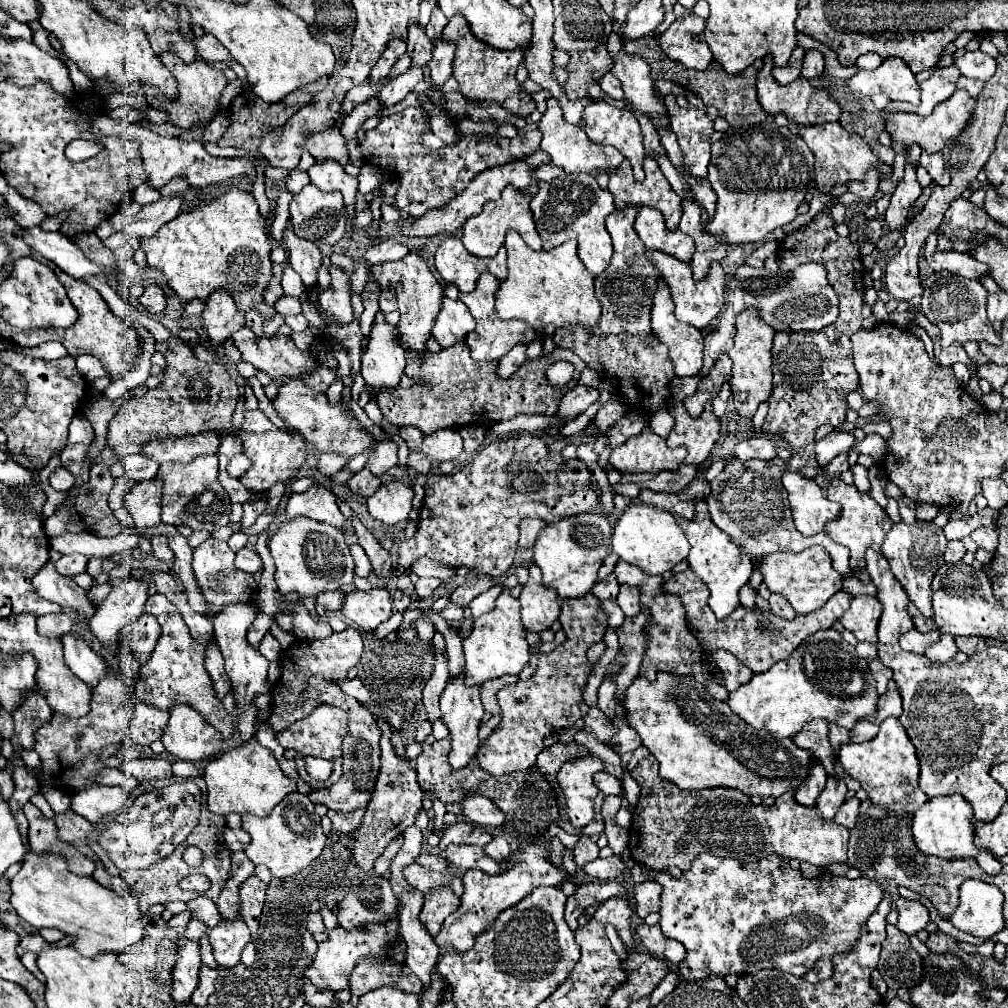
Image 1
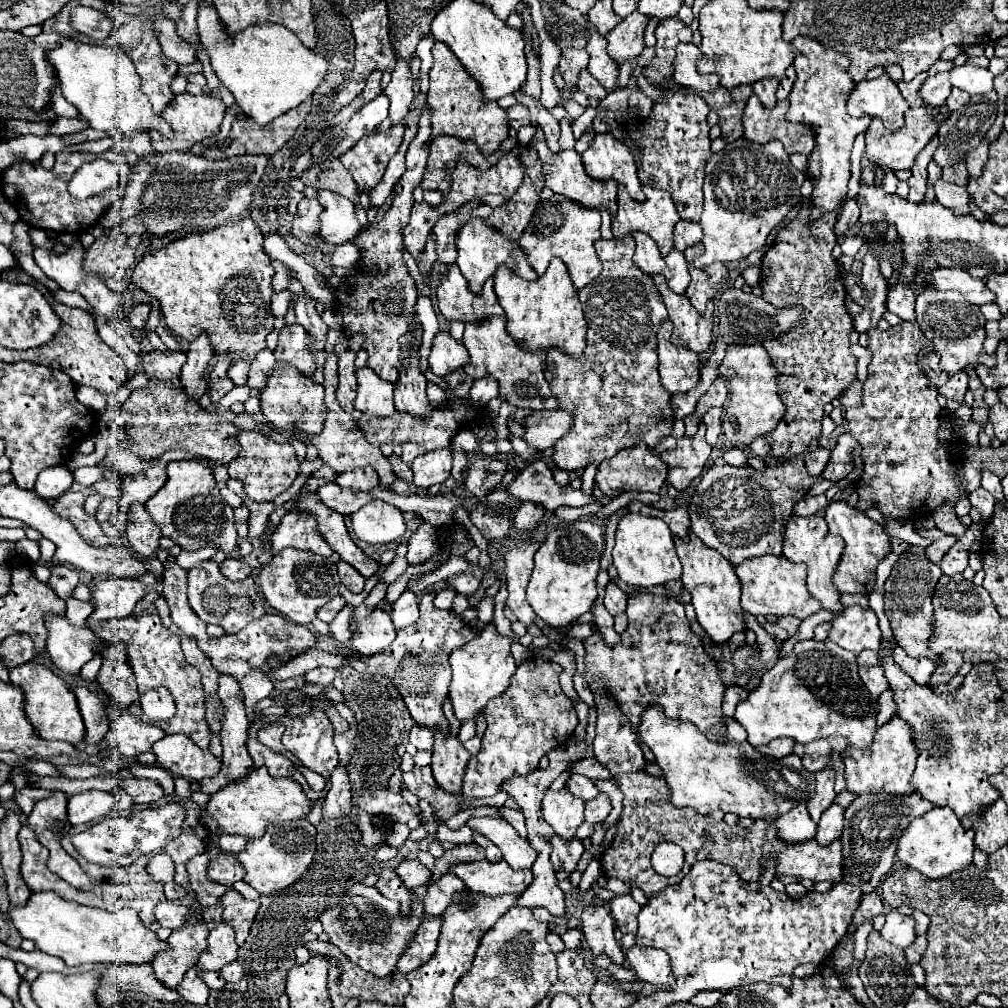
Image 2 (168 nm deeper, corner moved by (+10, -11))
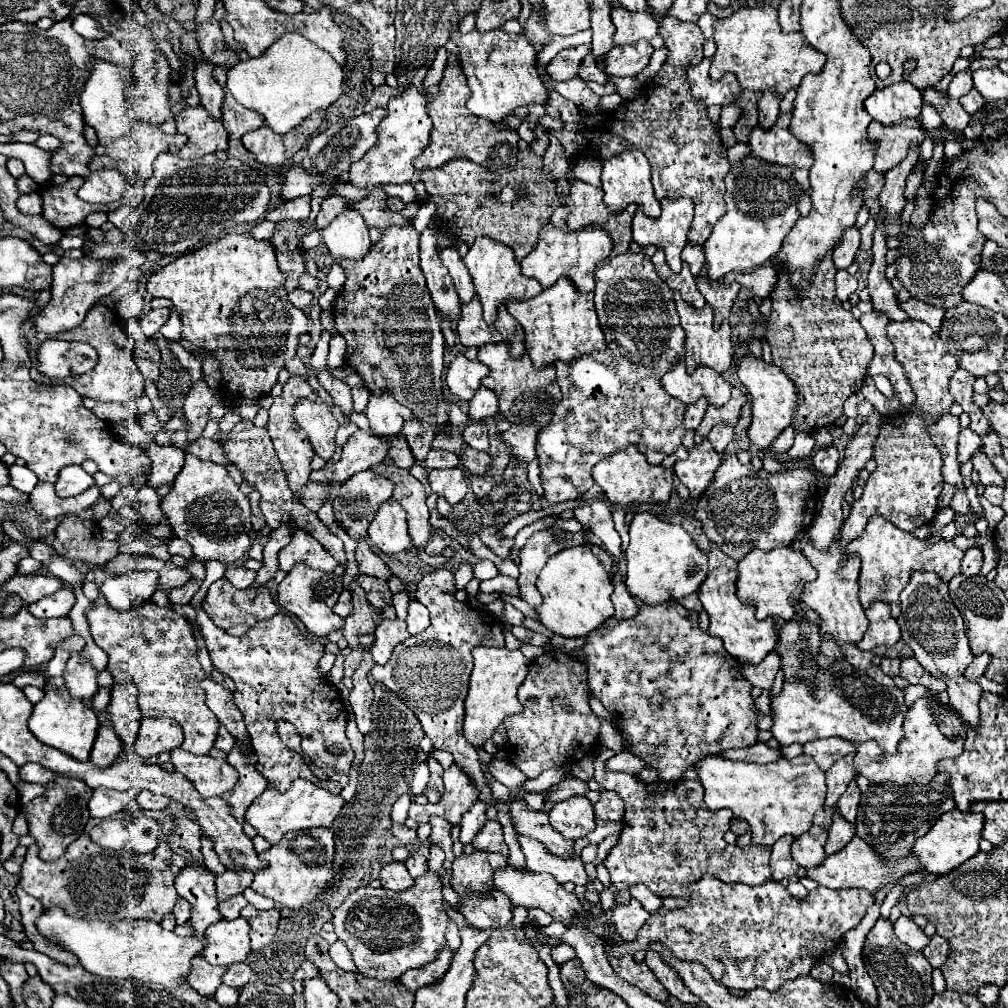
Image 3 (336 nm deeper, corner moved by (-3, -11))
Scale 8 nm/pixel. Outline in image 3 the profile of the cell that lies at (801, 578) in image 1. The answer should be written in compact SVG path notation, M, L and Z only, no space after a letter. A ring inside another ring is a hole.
M791 547L785 549L771 549L771 551L749 551L739 563L737 563L737 597L741 603L753 603L755 605L755 617L761 621L769 615L781 617L789 621L795 615L795 607L789 603L789 597L799 597L805 583L815 581L817 571L811 567L807 557L801 551L795 551Z

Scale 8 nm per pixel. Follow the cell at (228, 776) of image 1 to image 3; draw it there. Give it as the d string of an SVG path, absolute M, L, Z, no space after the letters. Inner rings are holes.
M295 779L295 783L285 793L267 787L263 795L259 795L259 799L255 799L255 803L251 803L251 807L247 809L245 821L251 823L257 833L269 843L279 843L287 831L331 827L343 805L345 799L341 795L331 795L327 789L321 789L307 779Z

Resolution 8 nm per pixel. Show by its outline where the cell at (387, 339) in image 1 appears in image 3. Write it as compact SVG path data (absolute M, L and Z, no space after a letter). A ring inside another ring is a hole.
M371 395L365 409L371 431L375 435L397 435L403 429L403 423L411 419L411 411L405 405L399 405L393 395Z

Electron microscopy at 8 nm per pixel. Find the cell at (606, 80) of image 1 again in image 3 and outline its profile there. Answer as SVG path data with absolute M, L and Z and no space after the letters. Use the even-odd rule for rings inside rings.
M589 53L589 55L583 59L583 63L579 65L579 77L585 79L585 81L601 83L601 85L607 83L607 75L597 67L597 61L595 61L595 57L593 57L591 53Z

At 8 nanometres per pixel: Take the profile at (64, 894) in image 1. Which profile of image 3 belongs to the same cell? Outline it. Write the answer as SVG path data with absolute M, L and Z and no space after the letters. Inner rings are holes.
M59 907L45 911L37 919L37 927L41 935L71 951L89 973L109 979L139 979L159 983L165 989L177 987L179 979L185 979L191 973L191 959L201 955L205 947L205 943L197 937L179 937L149 919L125 919L115 923L85 921L69 917L67 913L59 911Z

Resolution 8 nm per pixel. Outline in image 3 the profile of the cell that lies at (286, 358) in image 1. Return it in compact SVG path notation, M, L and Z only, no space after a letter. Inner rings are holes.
M301 399L293 407L293 419L303 431L307 431L313 453L329 461L335 453L335 431L339 427L331 407L323 401L311 403L309 399Z

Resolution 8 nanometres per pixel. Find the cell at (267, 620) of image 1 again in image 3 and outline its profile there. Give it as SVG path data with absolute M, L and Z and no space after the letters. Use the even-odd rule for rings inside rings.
M219 579L209 587L203 611L217 627L229 629L239 623L253 627L255 623L277 615L279 605L269 589L235 589L227 579Z

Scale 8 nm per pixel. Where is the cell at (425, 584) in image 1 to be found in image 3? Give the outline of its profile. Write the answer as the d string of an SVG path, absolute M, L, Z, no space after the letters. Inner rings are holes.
M413 599L409 603L409 607L407 607L407 619L405 619L405 623L407 623L407 631L411 635L417 635L417 633L425 631L429 627L429 611L427 611L427 607Z

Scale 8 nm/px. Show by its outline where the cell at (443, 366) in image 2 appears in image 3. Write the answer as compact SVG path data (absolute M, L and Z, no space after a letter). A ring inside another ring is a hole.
M457 355L447 369L445 381L455 397L459 397L461 401L469 401L487 375L489 369L481 361L469 361L465 355Z

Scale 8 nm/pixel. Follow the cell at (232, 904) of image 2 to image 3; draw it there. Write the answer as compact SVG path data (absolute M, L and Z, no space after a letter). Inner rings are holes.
M247 905L241 911L241 917L245 917L251 923L251 949L257 951L265 945L271 943L273 935L277 933L277 925L279 925L279 911L271 909L271 911L259 911L253 905Z

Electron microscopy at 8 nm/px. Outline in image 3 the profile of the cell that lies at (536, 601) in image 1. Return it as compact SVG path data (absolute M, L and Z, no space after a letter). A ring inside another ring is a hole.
M549 527L549 529L533 533L527 539L527 543L521 547L521 553L519 553L519 559L521 559L521 563L519 563L521 599L527 601L531 607L537 607L541 603L541 595L539 595L535 583L537 583L539 571L545 567L547 559L567 547L577 547L583 543L589 543L589 539L583 531L569 533L563 529Z

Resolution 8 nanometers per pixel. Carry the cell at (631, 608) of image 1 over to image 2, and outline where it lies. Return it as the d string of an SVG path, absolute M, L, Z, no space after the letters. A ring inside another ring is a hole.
M612 581L606 585L606 595L604 595L604 605L610 611L610 615L620 615L626 611L626 593L618 589Z

